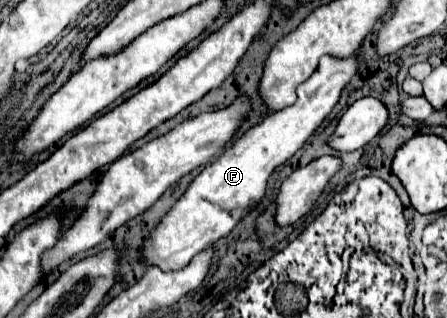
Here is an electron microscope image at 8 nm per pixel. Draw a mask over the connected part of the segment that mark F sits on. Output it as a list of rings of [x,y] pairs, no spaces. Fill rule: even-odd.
[[[356,50],[354,54],[350,54],[346,58],[322,56],[320,64],[318,64],[318,70],[304,84],[298,86],[298,98],[296,98],[294,104],[266,116],[262,124],[246,130],[244,136],[238,138],[232,148],[228,148],[224,154],[220,154],[218,160],[214,160],[210,166],[206,166],[192,180],[186,194],[168,210],[168,214],[162,218],[160,226],[152,230],[150,240],[144,244],[144,250],[142,250],[144,262],[146,264],[156,264],[162,270],[178,270],[178,268],[186,266],[192,260],[192,256],[196,256],[200,252],[200,248],[206,248],[208,244],[216,242],[218,238],[228,236],[232,232],[232,228],[262,202],[262,198],[266,194],[266,188],[268,188],[270,174],[278,166],[282,166],[286,160],[290,160],[308,142],[308,138],[322,126],[326,116],[338,104],[342,90],[358,74],[358,68],[360,68],[360,50]]]

